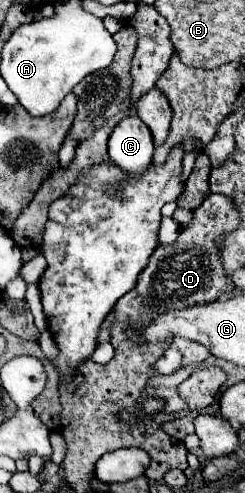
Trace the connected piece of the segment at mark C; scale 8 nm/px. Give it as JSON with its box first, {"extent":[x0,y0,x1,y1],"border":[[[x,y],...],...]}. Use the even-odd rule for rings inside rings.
{"extent":[108,115,154,179],"border":[[[136,115],[122,119],[110,135],[108,153],[110,161],[130,179],[140,179],[152,163],[154,141],[150,129]]]}

